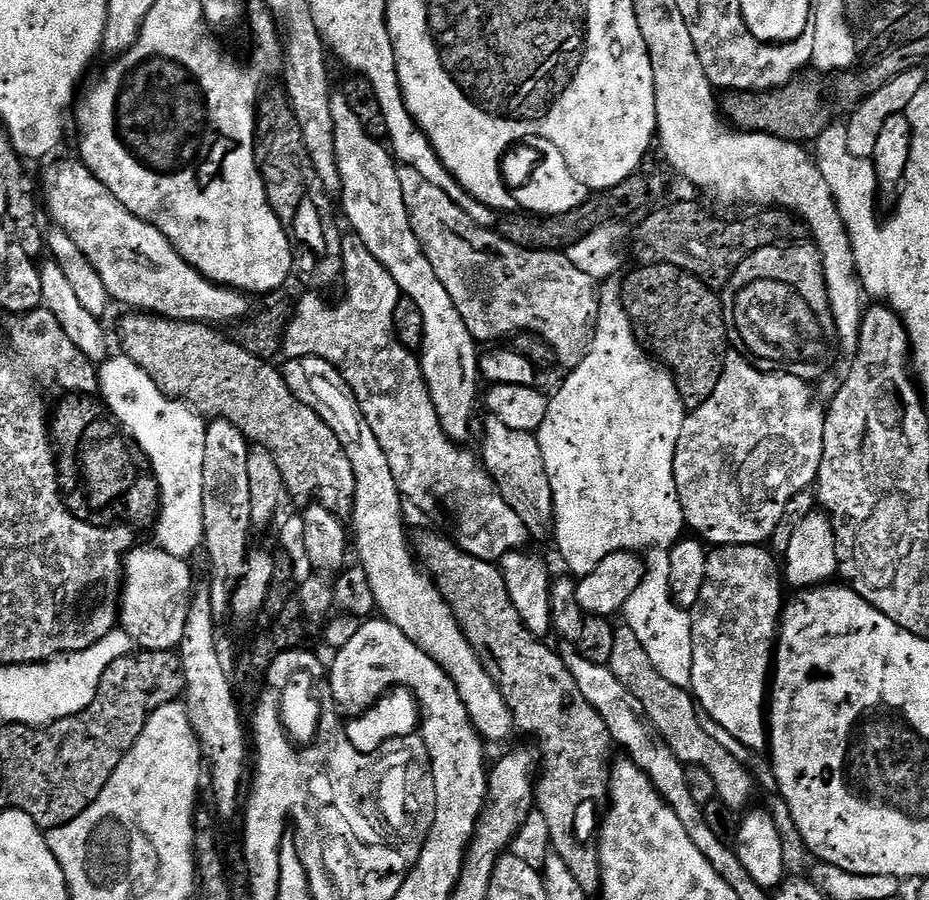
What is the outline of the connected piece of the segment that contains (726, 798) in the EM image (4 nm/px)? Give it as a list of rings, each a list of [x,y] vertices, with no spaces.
[[[626,626],[615,629],[614,652],[610,654],[607,667],[612,669],[618,682],[626,686],[647,723],[666,747],[680,759],[681,764],[697,764],[702,766],[702,770],[707,770],[710,778],[714,778],[717,797],[726,807],[744,810],[751,805],[748,803],[752,800],[752,776],[744,769],[743,762],[735,756],[737,753],[731,748],[718,746],[718,742],[714,742],[714,738],[706,734],[704,720],[698,715],[698,705],[691,691],[674,686],[674,682],[666,682],[666,678],[662,678],[662,674],[654,670],[654,662],[650,662],[646,650],[642,650],[642,642],[638,642],[634,630]]]

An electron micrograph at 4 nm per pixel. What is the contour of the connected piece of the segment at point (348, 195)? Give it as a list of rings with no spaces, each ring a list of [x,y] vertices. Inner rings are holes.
[[[342,94],[332,97],[332,121],[344,216],[352,223],[351,231],[360,237],[370,254],[386,266],[401,293],[418,306],[424,323],[424,343],[418,349],[424,381],[430,390],[438,422],[442,422],[442,430],[452,440],[464,442],[472,428],[472,411],[476,404],[478,408],[477,341],[472,339],[470,330],[466,330],[466,322],[462,322],[462,314],[458,314],[450,294],[446,294],[446,286],[438,282],[438,274],[434,274],[434,266],[430,266],[410,226],[393,153],[385,145],[384,149],[380,145],[383,143],[358,122],[358,114],[348,110],[348,100]]]

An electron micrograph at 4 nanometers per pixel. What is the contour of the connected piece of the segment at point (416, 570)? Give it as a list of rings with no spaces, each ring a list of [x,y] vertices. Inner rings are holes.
[[[317,356],[294,358],[293,360],[285,359],[283,363],[282,375],[290,386],[290,390],[303,404],[310,406],[310,410],[314,410],[314,414],[318,414],[318,418],[322,418],[322,422],[326,422],[326,426],[330,426],[330,430],[334,430],[338,442],[342,442],[346,458],[350,458],[350,466],[354,472],[354,482],[356,483],[356,493],[352,496],[350,509],[350,517],[352,516],[350,532],[354,537],[354,556],[360,559],[357,560],[359,567],[364,569],[379,615],[394,626],[398,626],[398,630],[402,630],[402,634],[406,634],[406,638],[410,638],[410,642],[414,642],[414,646],[418,646],[426,655],[434,658],[434,662],[438,662],[438,666],[442,666],[442,670],[454,682],[454,686],[462,698],[462,706],[466,706],[466,714],[470,714],[470,722],[480,735],[481,740],[485,742],[493,740],[496,744],[502,743],[508,735],[513,735],[514,732],[512,711],[506,706],[506,700],[502,698],[502,694],[494,680],[490,678],[490,674],[486,674],[486,670],[480,659],[474,654],[470,642],[462,634],[452,613],[452,607],[442,598],[432,577],[418,563],[413,549],[410,547],[410,536],[408,540],[407,534],[404,533],[404,512],[400,509],[402,497],[394,482],[394,474],[390,474],[390,462],[386,462],[386,454],[382,454],[382,446],[378,446],[378,438],[374,438],[370,426],[361,417],[360,408],[352,397],[348,383],[335,366]]]

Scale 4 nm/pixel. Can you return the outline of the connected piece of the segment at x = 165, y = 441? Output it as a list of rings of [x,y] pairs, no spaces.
[[[123,354],[111,355],[97,367],[97,389],[113,419],[150,462],[158,499],[155,545],[172,557],[189,559],[204,541],[202,466],[207,421],[180,400],[165,395],[156,380]]]

